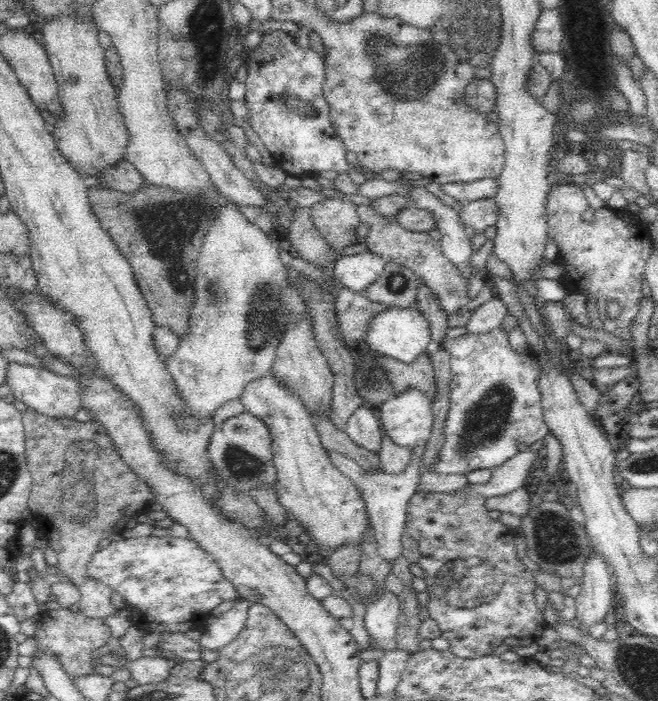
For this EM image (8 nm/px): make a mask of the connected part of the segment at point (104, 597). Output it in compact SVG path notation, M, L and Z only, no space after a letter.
M85 578L77 588L81 598L75 609L79 609L78 613L86 620L102 621L109 616L114 616L113 611L117 609L110 602L113 591L108 586Z

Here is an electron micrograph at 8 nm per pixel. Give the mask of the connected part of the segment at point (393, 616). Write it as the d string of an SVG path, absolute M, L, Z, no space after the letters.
M389 591L378 601L367 605L364 628L372 639L373 648L386 651L396 648L395 639L400 614L401 606L398 598Z

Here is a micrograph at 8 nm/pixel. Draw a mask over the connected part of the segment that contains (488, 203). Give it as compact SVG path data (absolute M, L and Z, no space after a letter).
M495 198L474 200L458 209L461 224L468 236L483 233L488 227L496 225L499 218L499 207Z

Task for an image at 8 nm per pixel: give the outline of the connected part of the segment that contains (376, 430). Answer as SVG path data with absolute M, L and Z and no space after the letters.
M364 404L352 413L344 428L352 442L374 454L378 454L381 449L381 430L377 411Z

